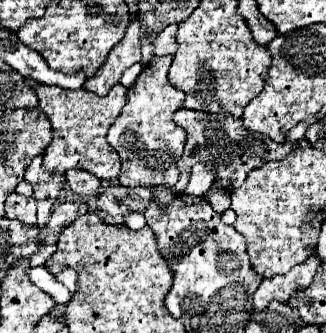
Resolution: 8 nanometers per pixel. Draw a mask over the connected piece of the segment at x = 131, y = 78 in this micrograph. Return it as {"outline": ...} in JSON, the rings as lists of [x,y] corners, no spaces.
{"outline":[[[134,64],[134,66],[130,66],[124,74],[122,74],[122,80],[120,80],[120,84],[124,86],[124,88],[130,88],[134,82],[136,82],[136,78],[138,78],[138,74],[142,72],[142,64]]]}

